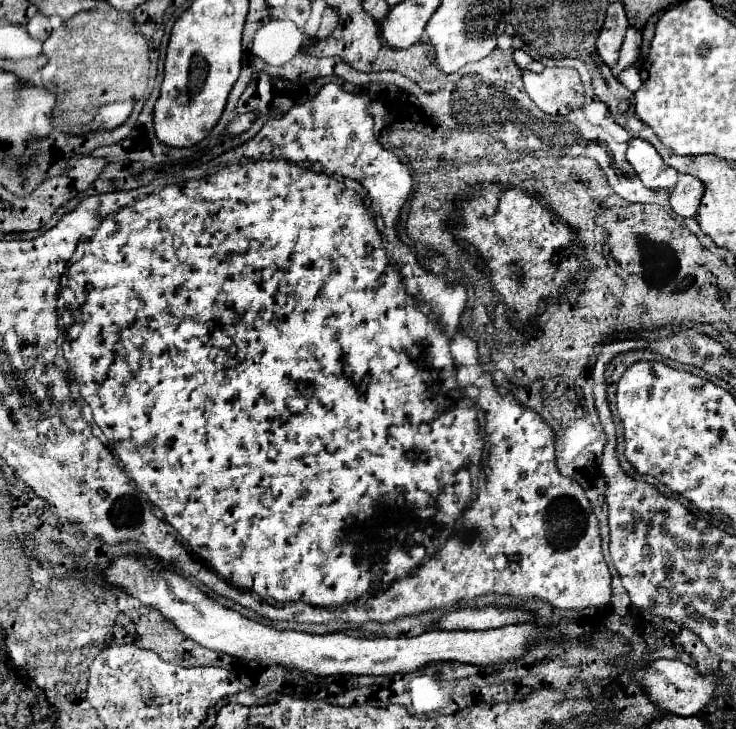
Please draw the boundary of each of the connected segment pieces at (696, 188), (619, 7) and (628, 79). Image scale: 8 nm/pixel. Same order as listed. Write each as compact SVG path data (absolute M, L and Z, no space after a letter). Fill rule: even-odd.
M680 175L678 183L670 191L670 205L682 217L694 217L704 193L704 185L700 179L692 175Z
M620 1L610 3L604 27L596 41L598 55L608 67L614 67L618 61L618 53L620 53L620 45L622 45L626 29L628 29L628 19L624 13L624 5Z
M630 65L630 67L626 67L620 75L618 75L618 81L626 87L626 89L630 89L630 91L636 91L638 87L640 87L640 83L642 83L642 79L640 79L640 71L638 71L638 67L636 65Z

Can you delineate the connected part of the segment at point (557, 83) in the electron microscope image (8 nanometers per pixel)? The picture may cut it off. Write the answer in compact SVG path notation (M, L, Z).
M546 67L540 73L522 71L522 83L538 109L550 115L566 115L582 107L586 91L574 69Z

